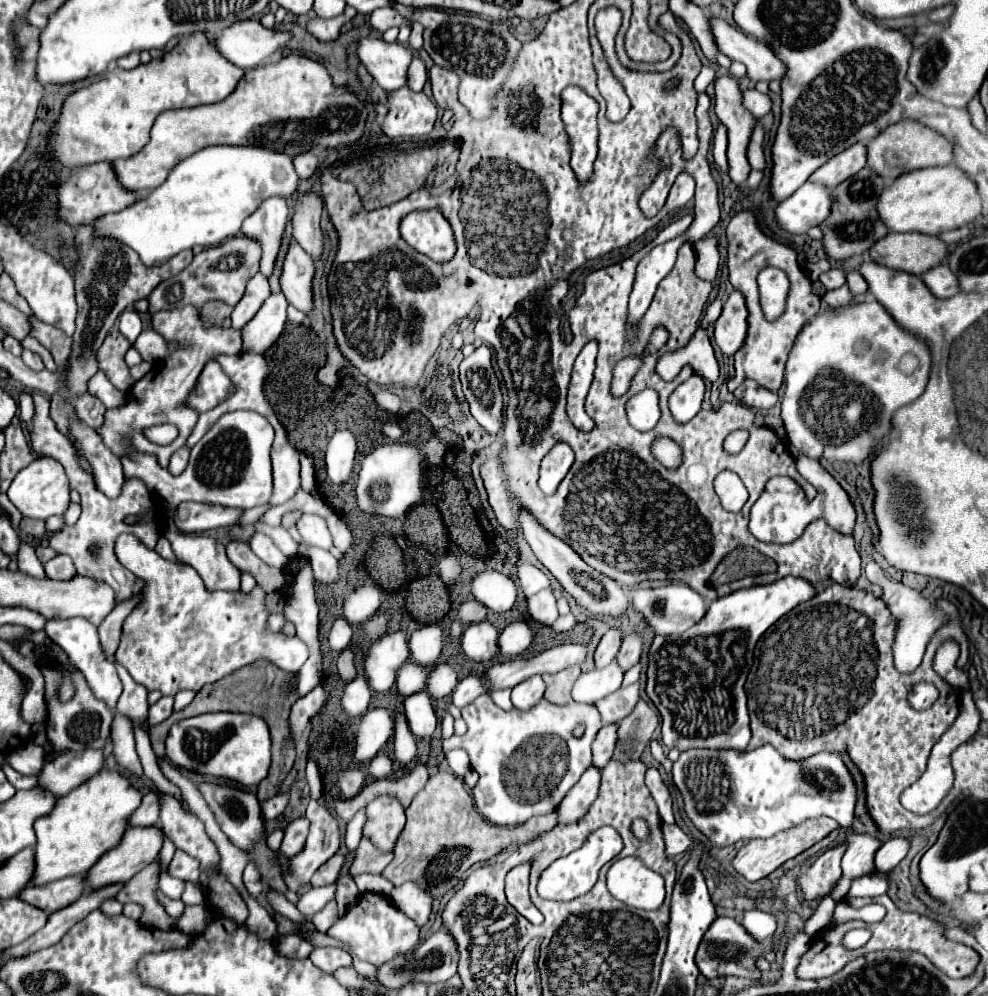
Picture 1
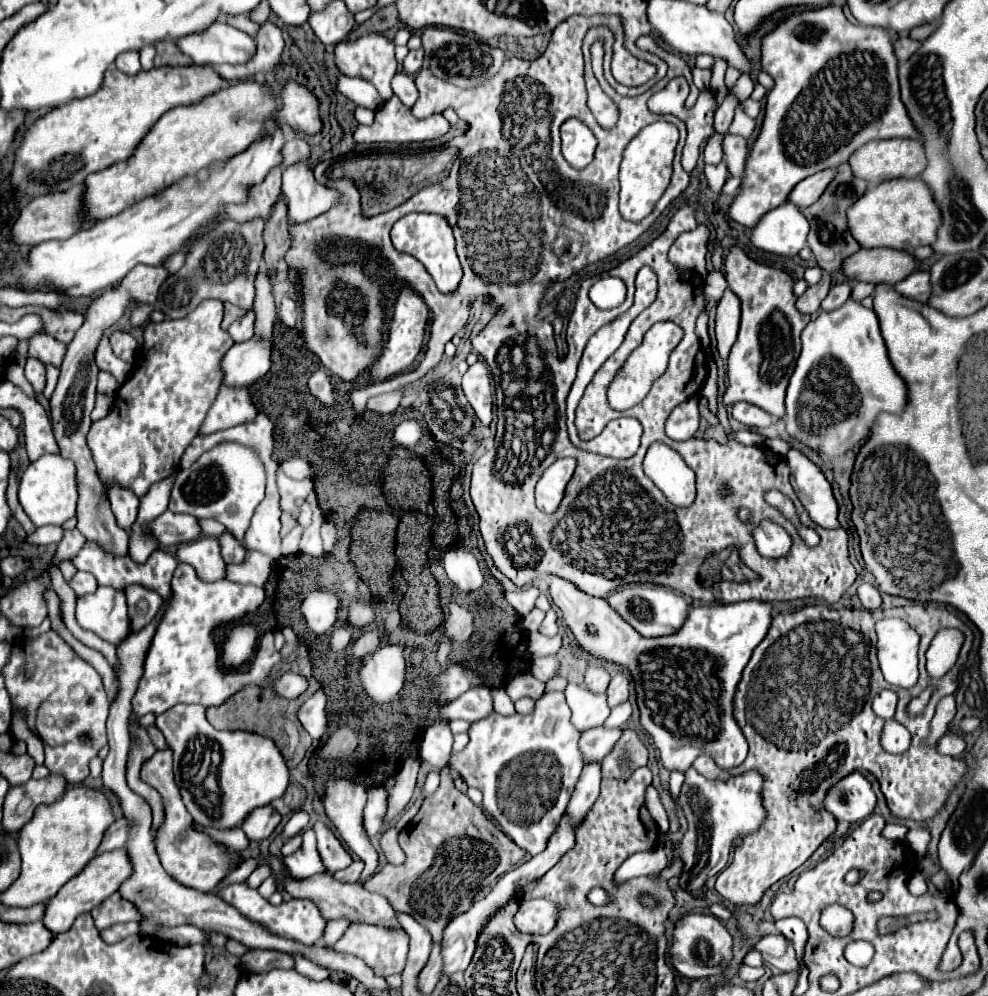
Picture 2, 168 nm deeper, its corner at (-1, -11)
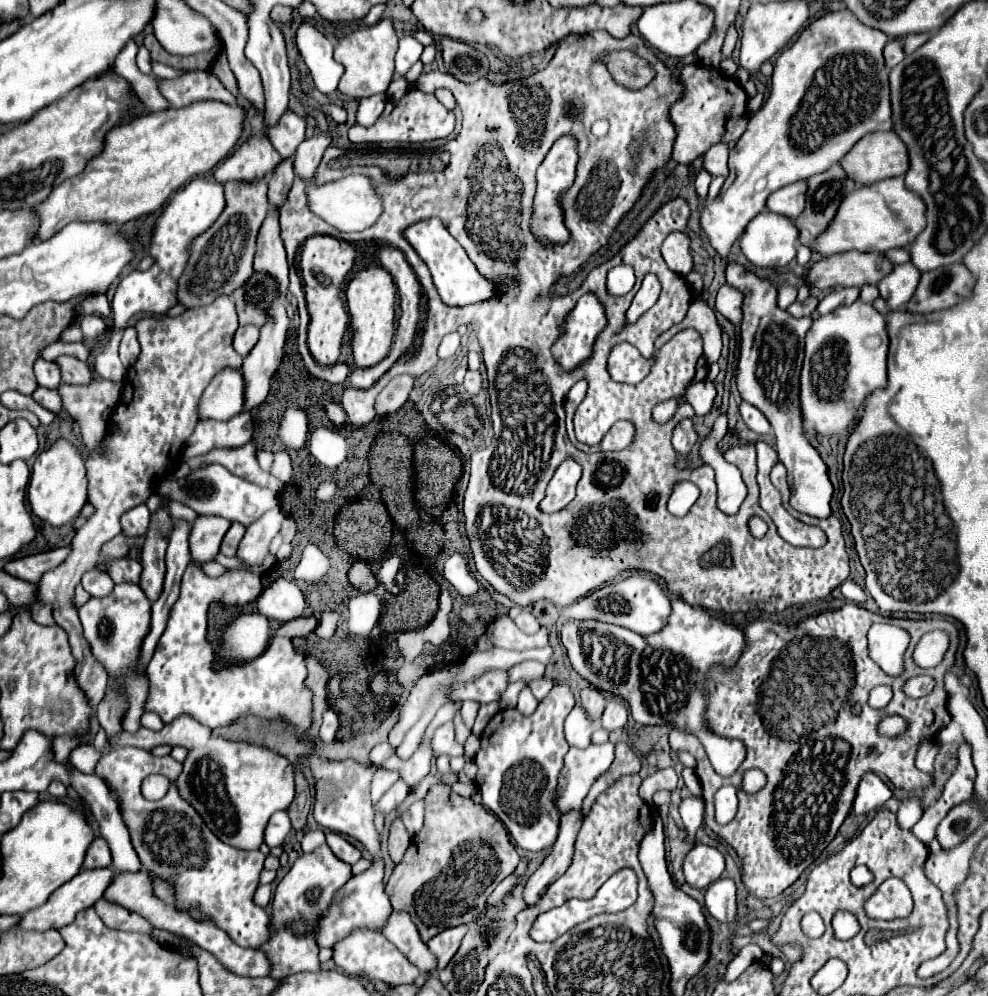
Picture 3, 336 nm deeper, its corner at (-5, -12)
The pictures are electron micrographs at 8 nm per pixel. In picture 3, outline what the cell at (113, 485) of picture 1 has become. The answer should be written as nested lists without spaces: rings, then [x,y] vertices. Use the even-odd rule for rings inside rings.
[[[137,505],[137,507],[133,507],[131,511],[123,513],[123,515],[121,515],[123,535],[133,537],[133,539],[137,539],[139,535],[143,537],[143,535],[147,533],[147,529],[149,529],[149,515],[151,515],[151,513],[149,513],[147,505]]]

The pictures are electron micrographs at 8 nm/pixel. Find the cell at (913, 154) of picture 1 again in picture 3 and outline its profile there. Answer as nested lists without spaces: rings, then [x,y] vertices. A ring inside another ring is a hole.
[[[871,131],[863,139],[859,139],[855,143],[855,147],[851,147],[851,151],[841,159],[841,167],[847,173],[847,177],[859,185],[867,185],[867,183],[875,183],[879,179],[905,175],[907,167],[909,167],[907,147],[893,131]]]

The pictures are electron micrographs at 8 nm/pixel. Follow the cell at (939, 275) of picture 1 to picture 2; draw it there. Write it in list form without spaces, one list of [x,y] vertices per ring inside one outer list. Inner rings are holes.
[[[917,270],[903,282],[895,286],[895,290],[907,298],[919,300],[919,302],[929,302],[931,298],[931,274],[927,270]]]

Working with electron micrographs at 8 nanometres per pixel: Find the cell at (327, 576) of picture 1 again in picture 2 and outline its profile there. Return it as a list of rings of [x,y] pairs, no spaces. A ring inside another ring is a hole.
[[[281,469],[277,471],[277,486],[280,494],[281,508],[290,512],[298,519],[300,510],[296,508],[297,498],[307,498],[312,491],[312,484],[308,479],[295,481],[287,477]]]

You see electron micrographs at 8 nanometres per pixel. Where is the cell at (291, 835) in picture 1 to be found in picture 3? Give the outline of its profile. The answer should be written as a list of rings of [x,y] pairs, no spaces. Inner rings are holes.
[[[327,845],[317,847],[311,853],[301,855],[291,871],[277,885],[271,909],[271,939],[267,939],[259,949],[267,955],[271,963],[271,977],[283,979],[299,971],[319,971],[319,947],[315,943],[317,921],[329,911],[337,891],[351,879],[351,865],[343,863],[329,851]],[[293,923],[305,923],[305,933],[293,933]]]

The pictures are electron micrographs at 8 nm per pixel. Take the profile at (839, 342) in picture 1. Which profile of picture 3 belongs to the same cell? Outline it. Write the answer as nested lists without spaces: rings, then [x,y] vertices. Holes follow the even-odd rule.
[[[857,299],[853,305],[837,307],[829,315],[817,317],[805,337],[805,363],[801,371],[801,405],[805,423],[821,435],[845,435],[845,431],[857,423],[859,409],[871,391],[885,387],[887,383],[887,349],[889,337],[883,315],[869,303]]]

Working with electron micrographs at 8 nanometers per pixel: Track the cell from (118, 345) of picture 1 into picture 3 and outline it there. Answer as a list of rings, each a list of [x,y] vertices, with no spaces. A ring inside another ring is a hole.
[[[133,327],[125,329],[125,335],[119,345],[119,357],[125,367],[131,367],[131,363],[135,363],[135,359],[139,357],[139,341],[137,341],[137,331]]]

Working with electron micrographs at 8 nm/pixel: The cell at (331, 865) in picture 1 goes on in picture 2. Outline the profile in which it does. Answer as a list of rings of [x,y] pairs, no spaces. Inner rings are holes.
[[[357,858],[357,860],[353,860],[353,864],[351,864],[349,868],[335,872],[335,874],[333,874],[333,878],[335,878],[335,880],[339,880],[339,882],[353,884],[353,882],[357,882],[357,880],[359,880],[361,872],[363,872],[363,862]]]

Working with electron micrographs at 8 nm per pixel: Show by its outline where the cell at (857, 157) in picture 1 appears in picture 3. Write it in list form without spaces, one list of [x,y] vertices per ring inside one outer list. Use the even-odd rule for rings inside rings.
[[[803,181],[791,183],[767,199],[767,209],[771,209],[777,215],[783,215],[791,221],[795,221],[805,207],[805,191],[803,191]]]

